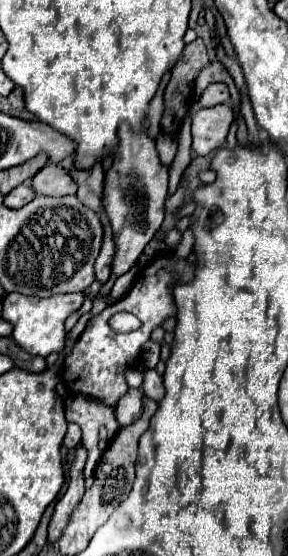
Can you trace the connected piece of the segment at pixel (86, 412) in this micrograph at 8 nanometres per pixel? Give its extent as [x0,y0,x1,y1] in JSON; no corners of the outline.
[66,395,119,477]

